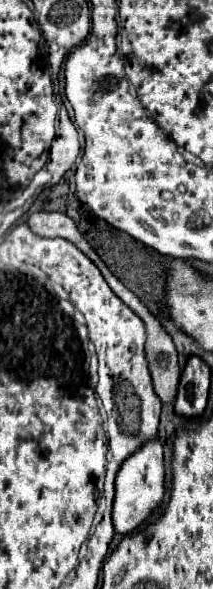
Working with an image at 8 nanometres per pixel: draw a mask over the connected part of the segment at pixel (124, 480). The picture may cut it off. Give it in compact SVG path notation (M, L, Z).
M149 441L137 453L133 453L117 473L115 479L115 503L113 503L113 527L115 533L133 533L143 525L155 509L161 507L165 495L165 465L161 443Z

